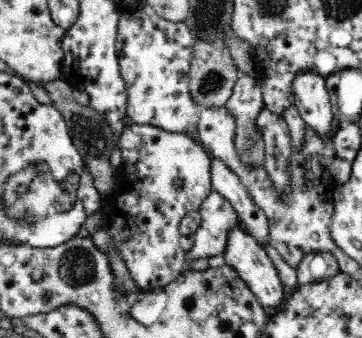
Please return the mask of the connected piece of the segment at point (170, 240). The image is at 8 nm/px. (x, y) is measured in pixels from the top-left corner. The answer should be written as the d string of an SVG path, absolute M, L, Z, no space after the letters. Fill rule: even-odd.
M135 122L131 124L129 128L125 128L120 134L119 150L122 153L121 172L119 172L119 174L114 174L114 187L109 190L112 193L113 198L113 200L110 201L110 205L114 211L112 214L104 214L102 216L102 229L100 232L97 232L97 235L91 236L91 238L94 240L95 245L97 245L105 254L109 247L113 247L113 249L119 249L119 251L121 251L121 255L123 255L125 263L129 265L129 271L131 271L131 275L133 275L133 279L135 279L135 283L137 283L138 288L147 290L162 287L169 281L174 281L186 267L186 250L183 249L179 242L179 238L181 236L181 233L179 233L179 221L188 212L199 211L201 203L207 198L207 196L209 196L209 194L211 194L211 191L214 190L211 180L212 157L206 150L206 147L199 143L195 137L187 136L182 133L173 133L171 131L160 129L156 126L141 125ZM175 176L183 176L183 178L187 180L187 182L183 184L183 192L181 192L181 194L179 194L179 192L175 192L175 190L173 190L173 186L171 186L171 180L173 180Z

